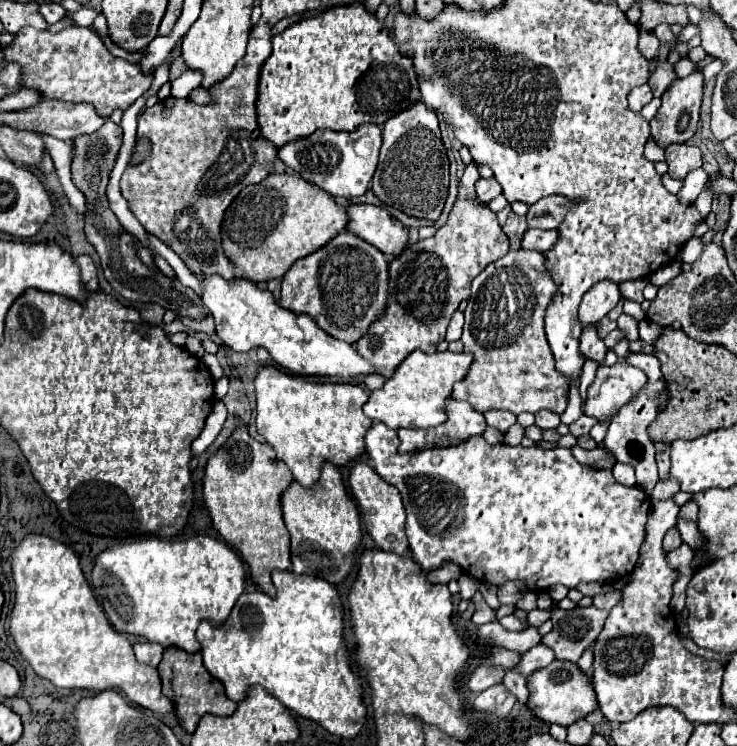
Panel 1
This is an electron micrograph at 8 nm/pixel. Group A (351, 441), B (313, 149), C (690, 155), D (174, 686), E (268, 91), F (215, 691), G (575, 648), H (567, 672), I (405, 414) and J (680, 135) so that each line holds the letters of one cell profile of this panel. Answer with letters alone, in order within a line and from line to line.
A
B
C
D F
E
G
H
I
J

